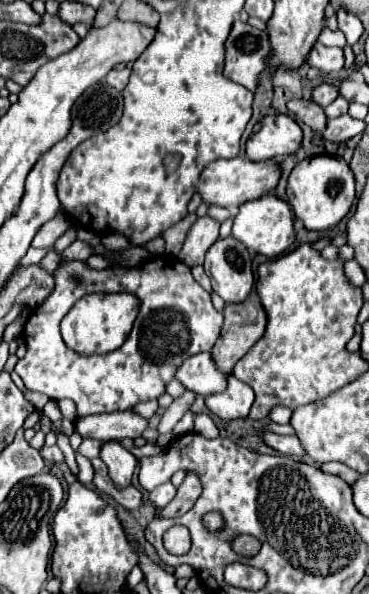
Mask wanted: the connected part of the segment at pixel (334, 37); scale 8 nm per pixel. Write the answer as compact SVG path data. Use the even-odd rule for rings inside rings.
M324 26L320 38L318 38L322 44L326 46L338 46L338 48L346 48L346 42L344 42L344 34L340 32L332 32L328 26Z

